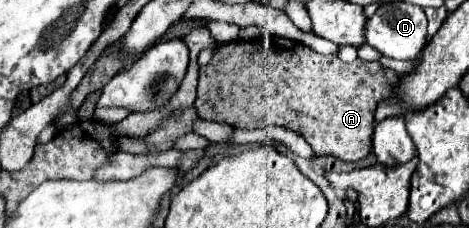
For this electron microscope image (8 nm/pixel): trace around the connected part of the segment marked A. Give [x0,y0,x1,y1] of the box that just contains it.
[195,33,397,161]

